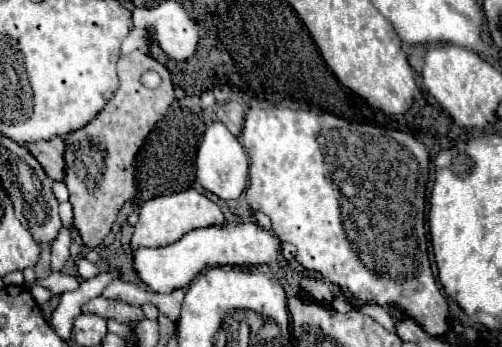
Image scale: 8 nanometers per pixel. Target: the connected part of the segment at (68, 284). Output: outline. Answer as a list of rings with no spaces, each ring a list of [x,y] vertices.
[[[52,272],[46,280],[36,280],[34,284],[42,284],[42,286],[46,286],[52,294],[62,294],[62,292],[78,290],[78,288],[80,288],[80,280],[78,280],[76,276],[62,274],[62,272]]]

